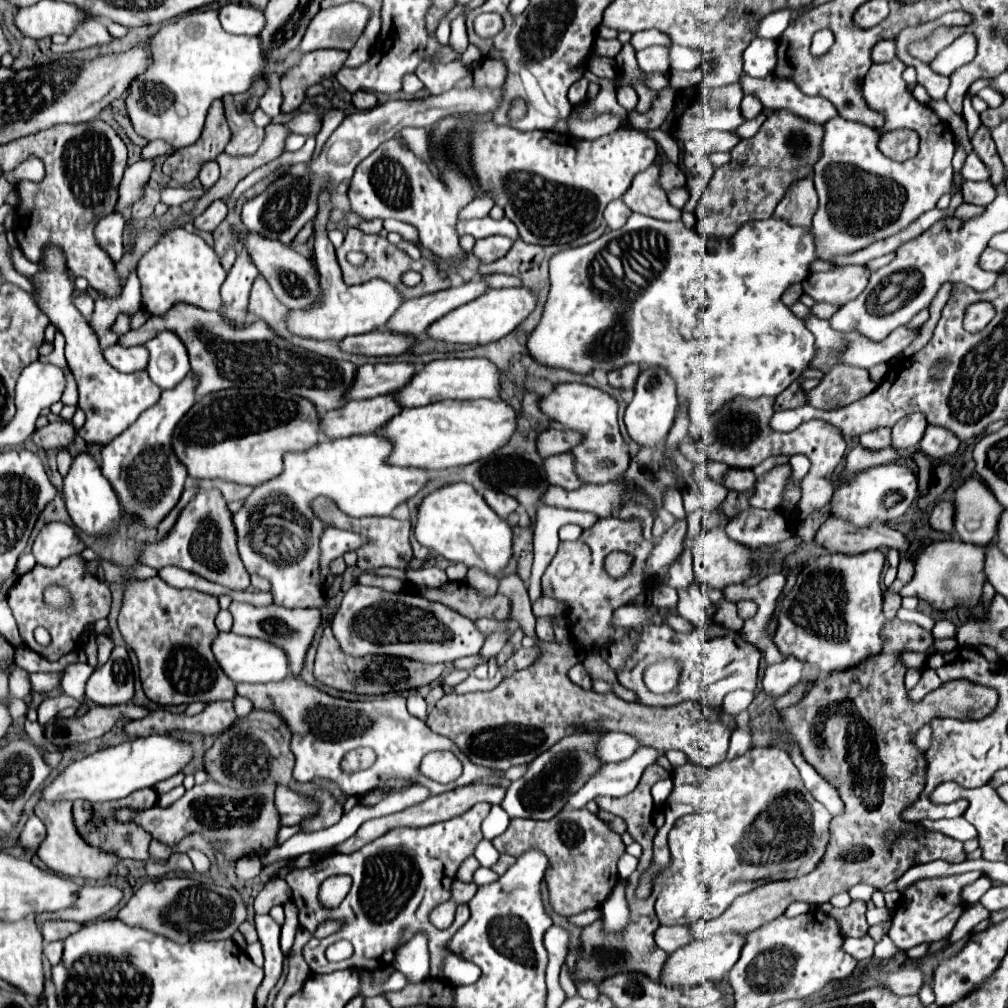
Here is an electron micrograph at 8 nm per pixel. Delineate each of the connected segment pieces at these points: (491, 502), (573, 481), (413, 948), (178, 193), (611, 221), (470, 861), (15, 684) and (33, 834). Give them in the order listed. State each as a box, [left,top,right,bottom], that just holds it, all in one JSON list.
[[484,490,518,520],[544,454,582,490],[394,932,430,982],[160,187,206,207],[604,200,632,230],[456,856,480,883],[8,666,32,700],[18,816,46,854]]

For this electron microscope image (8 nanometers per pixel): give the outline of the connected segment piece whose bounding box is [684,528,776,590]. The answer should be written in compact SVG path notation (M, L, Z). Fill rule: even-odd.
M720 528L702 530L696 538L684 538L684 550L690 550L694 556L694 572L696 578L710 588L724 588L728 584L742 584L750 580L760 568L768 566L772 560L772 554L776 552L776 546L760 546L760 548L748 548L744 544L738 544L736 540L728 538L726 532Z

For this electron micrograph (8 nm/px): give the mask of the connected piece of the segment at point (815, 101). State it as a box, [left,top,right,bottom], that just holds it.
[740,74,838,124]

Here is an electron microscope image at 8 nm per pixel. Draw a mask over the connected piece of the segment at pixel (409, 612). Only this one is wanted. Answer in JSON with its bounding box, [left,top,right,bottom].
[332,584,484,664]

